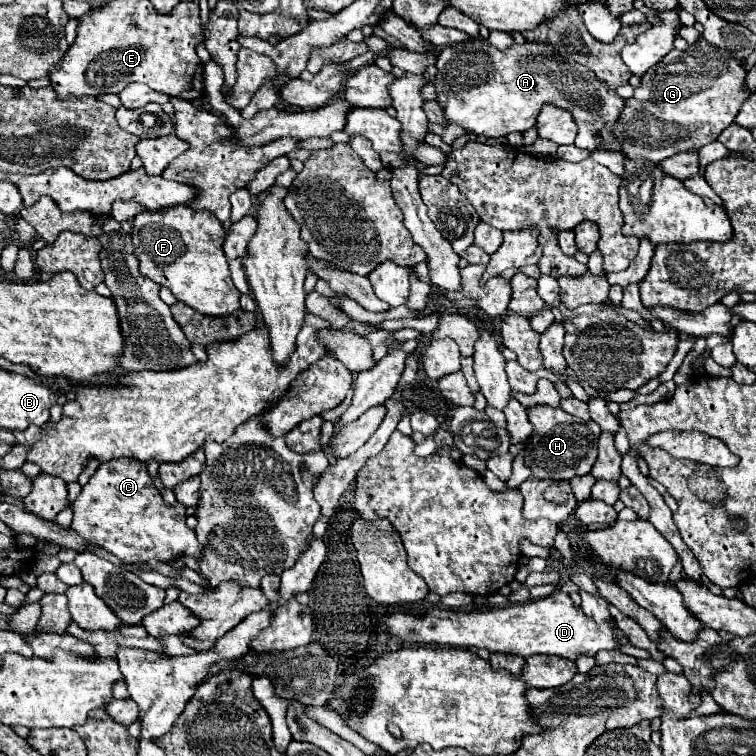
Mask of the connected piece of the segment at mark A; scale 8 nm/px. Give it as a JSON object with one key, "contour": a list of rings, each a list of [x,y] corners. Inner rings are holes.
{"contour":[[[472,39],[462,45],[446,47],[438,55],[436,67],[440,73],[434,79],[436,101],[440,103],[448,125],[464,127],[484,139],[502,137],[514,131],[530,129],[542,105],[550,101],[554,105],[564,105],[564,109],[574,113],[574,119],[578,121],[576,147],[588,151],[618,151],[618,143],[596,143],[594,135],[602,129],[602,125],[612,125],[618,119],[624,99],[606,89],[606,85],[602,85],[590,69],[562,61],[558,53],[544,43],[524,43],[498,51],[484,39]]]}

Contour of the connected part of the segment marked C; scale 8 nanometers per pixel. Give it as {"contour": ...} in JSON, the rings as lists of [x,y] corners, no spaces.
{"contour":[[[112,459],[102,463],[90,481],[82,487],[78,499],[72,503],[74,521],[72,529],[90,543],[110,551],[126,563],[146,561],[174,561],[182,555],[200,557],[202,545],[196,533],[186,527],[186,507],[180,503],[168,507],[160,491],[150,485],[146,465],[130,459]]]}

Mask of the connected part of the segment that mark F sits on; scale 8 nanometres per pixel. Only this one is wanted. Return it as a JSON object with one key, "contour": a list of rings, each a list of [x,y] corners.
{"contour":[[[188,205],[144,211],[134,217],[130,237],[136,247],[134,255],[140,261],[140,273],[168,287],[178,301],[212,317],[230,315],[240,307],[240,291],[232,283],[222,251],[226,231],[210,211],[198,211]]]}

